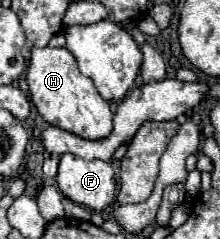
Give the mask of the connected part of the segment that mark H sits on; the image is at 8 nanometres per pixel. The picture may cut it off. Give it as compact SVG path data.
M32 47L26 81L32 103L50 125L84 139L102 139L112 133L110 105L100 97L92 79L80 73L74 55L66 47Z

